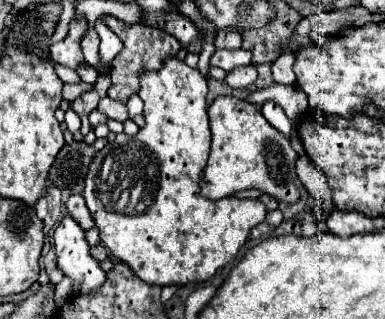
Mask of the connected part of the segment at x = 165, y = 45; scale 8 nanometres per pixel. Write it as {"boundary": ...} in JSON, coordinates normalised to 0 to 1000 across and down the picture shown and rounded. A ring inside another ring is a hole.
{"boundary":[[[281,50],[275,69],[286,94],[296,94],[322,132],[317,163],[291,188],[291,282],[281,282],[281,301],[306,320],[332,320],[332,307],[364,282],[364,219],[416,213],[426,182],[452,176],[468,157],[468,132],[447,107],[379,82],[379,75],[322,75],[317,63],[301,63],[296,50]]]}

